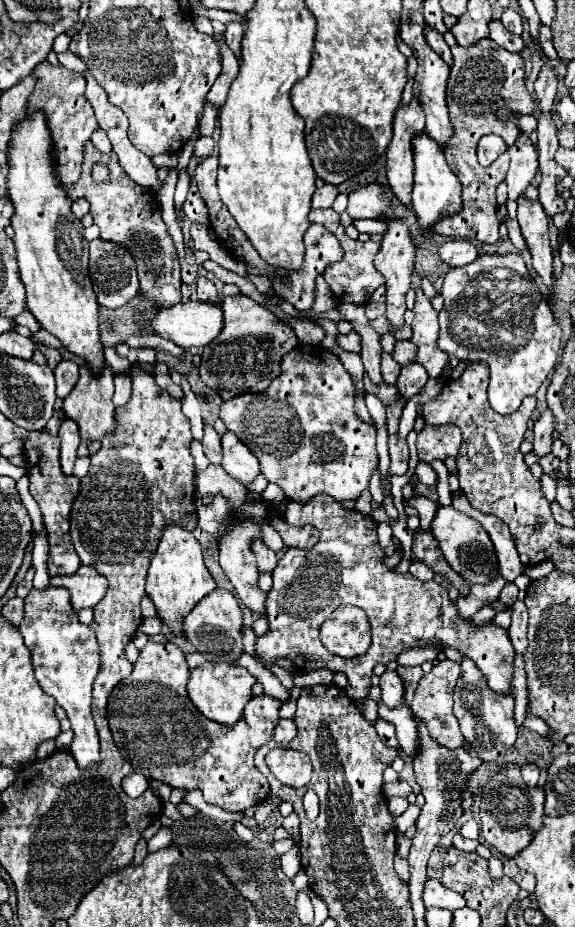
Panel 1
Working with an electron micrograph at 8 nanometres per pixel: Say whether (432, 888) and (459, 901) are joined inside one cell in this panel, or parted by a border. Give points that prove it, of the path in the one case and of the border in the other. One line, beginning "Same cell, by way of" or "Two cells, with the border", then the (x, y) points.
Same cell, by way of (442, 896)

